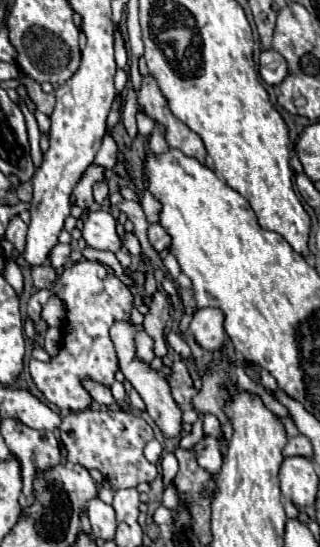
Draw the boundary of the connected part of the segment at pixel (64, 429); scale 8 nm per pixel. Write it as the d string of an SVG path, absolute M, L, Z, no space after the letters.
M107 407L101 409L85 409L73 411L63 417L59 427L61 441L67 447L67 461L77 465L85 465L87 469L97 469L109 481L113 489L137 487L139 483L151 483L159 471L153 463L143 457L143 447L147 441L153 439L153 429L141 417L125 411L111 411Z

